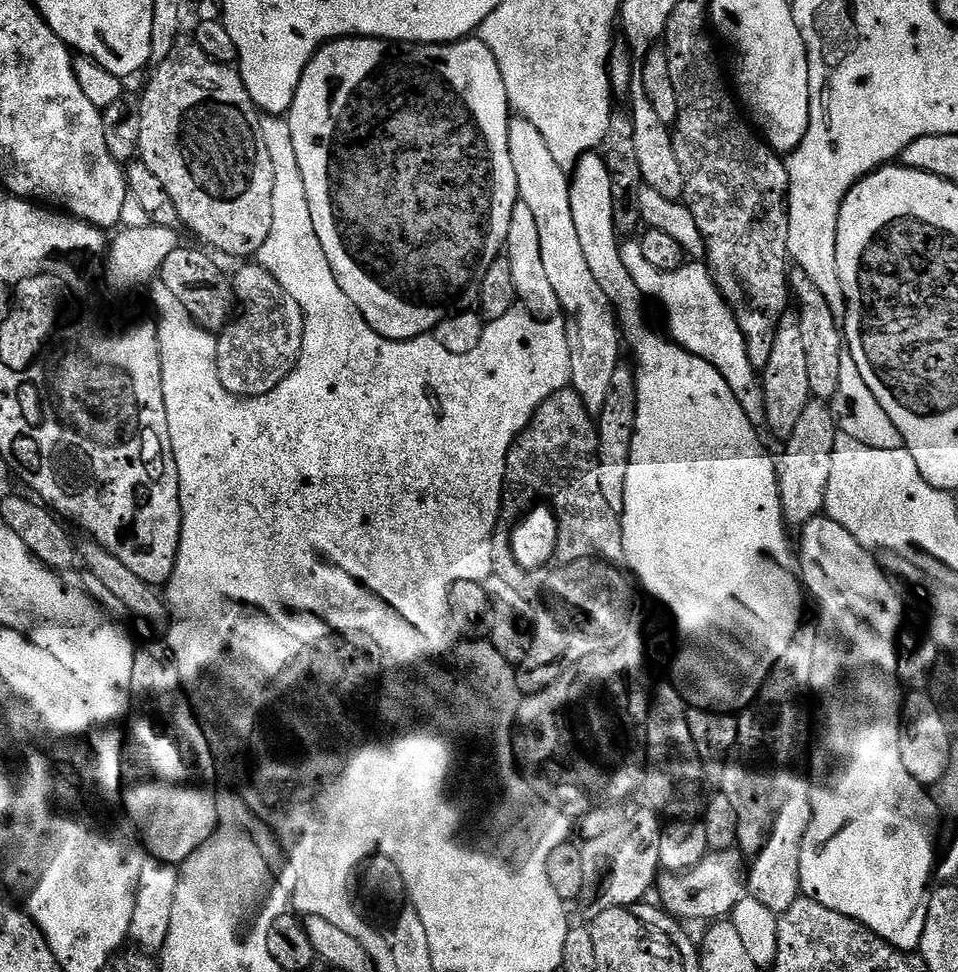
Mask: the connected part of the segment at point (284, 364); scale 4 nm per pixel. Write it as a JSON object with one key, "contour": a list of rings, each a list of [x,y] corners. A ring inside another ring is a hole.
{"contour":[[[248,262],[245,268],[240,268],[231,277],[232,286],[236,289],[237,301],[242,305],[238,315],[232,323],[219,333],[216,341],[216,365],[218,366],[218,378],[230,394],[238,397],[265,396],[274,390],[296,369],[300,361],[302,350],[302,338],[304,337],[304,310],[301,301],[290,298],[286,290],[271,271],[268,272],[259,263]]]}

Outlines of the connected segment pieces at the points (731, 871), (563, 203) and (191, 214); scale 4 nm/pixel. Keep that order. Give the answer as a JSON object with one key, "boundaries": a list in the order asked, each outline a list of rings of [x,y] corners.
{"boundaries":[[[[731,848],[725,852],[712,852],[697,868],[686,872],[665,871],[658,880],[659,903],[665,912],[681,922],[708,920],[720,922],[731,917],[734,906],[746,895],[746,857]]],[[[509,119],[508,141],[510,160],[514,162],[514,174],[518,182],[519,203],[530,206],[530,211],[534,214],[542,250],[542,266],[550,277],[550,286],[554,286],[554,294],[558,294],[563,315],[570,321],[570,387],[582,398],[589,412],[599,414],[602,406],[606,406],[610,382],[614,382],[614,370],[622,364],[620,322],[616,319],[610,298],[603,292],[602,286],[598,286],[598,281],[586,262],[586,254],[582,252],[578,229],[574,226],[574,213],[570,210],[569,173],[558,166],[558,162],[554,162],[554,154],[550,154],[546,138],[538,134],[529,120]]],[[[180,38],[169,57],[155,69],[154,74],[152,81],[148,84],[148,89],[144,92],[144,100],[139,101],[142,114],[139,159],[143,160],[146,166],[150,166],[150,171],[161,180],[162,186],[166,186],[166,194],[170,194],[170,199],[180,215],[180,223],[185,229],[188,227],[198,239],[205,240],[209,244],[207,245],[209,249],[217,248],[218,251],[225,252],[228,256],[255,257],[260,251],[262,242],[270,238],[270,226],[274,226],[274,162],[270,162],[270,150],[266,150],[266,141],[262,138],[260,109],[250,98],[239,71],[231,64],[219,64],[218,61],[210,59],[206,51],[202,50],[192,38],[188,40]]]]}

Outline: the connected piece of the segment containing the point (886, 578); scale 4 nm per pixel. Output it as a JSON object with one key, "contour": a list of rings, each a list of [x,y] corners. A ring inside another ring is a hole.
{"contour":[[[817,518],[806,522],[802,529],[802,535],[804,535],[804,560],[805,564],[802,564],[802,568],[808,571],[808,576],[813,580],[816,585],[813,586],[812,592],[810,588],[810,596],[820,603],[820,632],[819,635],[822,639],[818,644],[818,651],[816,654],[816,665],[814,666],[814,674],[816,679],[814,681],[817,689],[821,688],[824,691],[824,752],[828,755],[828,769],[824,772],[824,781],[821,784],[815,785],[812,793],[812,821],[810,826],[806,830],[804,835],[804,841],[802,842],[802,850],[800,851],[800,891],[805,896],[809,896],[814,902],[818,902],[822,906],[826,906],[830,910],[838,910],[838,914],[846,914],[846,918],[854,918],[859,924],[870,929],[874,934],[878,934],[887,944],[893,944],[896,948],[900,949],[905,954],[912,954],[920,947],[920,939],[922,938],[922,930],[926,926],[926,914],[928,913],[928,898],[930,895],[930,889],[933,887],[932,876],[934,880],[934,873],[938,868],[938,852],[936,856],[936,831],[940,828],[940,820],[942,821],[942,813],[934,799],[933,793],[929,791],[925,785],[918,783],[914,778],[914,774],[910,774],[910,770],[906,770],[906,766],[902,762],[902,746],[900,745],[900,733],[902,731],[902,696],[900,700],[900,692],[902,693],[902,681],[899,677],[900,674],[900,662],[902,659],[902,652],[896,649],[896,639],[900,636],[900,627],[904,624],[904,596],[899,592],[897,581],[893,579],[889,573],[885,572],[881,561],[875,560],[873,553],[860,545],[858,538],[854,538],[854,534],[850,534],[850,530],[845,530],[844,527],[838,526],[838,522],[827,518]]]}

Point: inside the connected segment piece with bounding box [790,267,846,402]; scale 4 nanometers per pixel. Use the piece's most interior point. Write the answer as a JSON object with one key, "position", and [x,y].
{"position":[822,335]}

